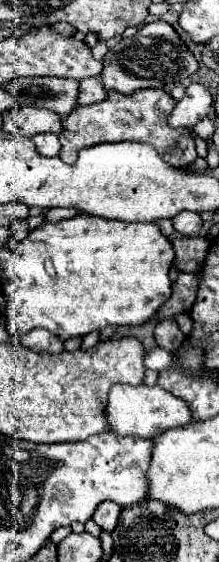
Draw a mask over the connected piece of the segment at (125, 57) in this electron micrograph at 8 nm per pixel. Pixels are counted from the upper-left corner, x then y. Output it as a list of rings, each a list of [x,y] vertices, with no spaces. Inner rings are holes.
[[[154,20],[142,26],[132,38],[122,38],[112,50],[108,50],[100,78],[106,90],[118,90],[122,94],[130,94],[140,88],[162,88],[168,92],[172,84],[180,84],[190,78],[196,68],[196,58],[188,52],[174,28],[164,20]]]

